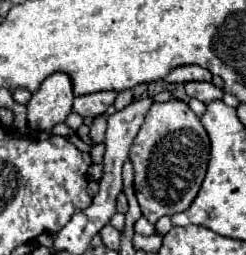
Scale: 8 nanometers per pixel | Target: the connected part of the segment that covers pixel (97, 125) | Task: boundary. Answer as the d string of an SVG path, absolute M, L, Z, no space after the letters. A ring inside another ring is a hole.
M97 115L91 123L91 139L93 143L101 143L103 141L103 135L105 135L105 129L107 129L107 115Z

